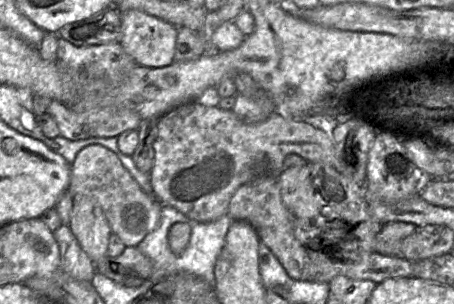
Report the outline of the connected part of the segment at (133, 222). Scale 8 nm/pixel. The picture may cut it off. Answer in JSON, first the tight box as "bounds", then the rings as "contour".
{"bounds":[67,145,163,247],"contour":[[[92,145],[79,152],[71,164],[67,191],[73,197],[83,194],[94,198],[102,208],[112,233],[116,234],[126,247],[138,246],[160,225],[163,204],[155,196],[145,193],[117,155],[103,146]]]}

